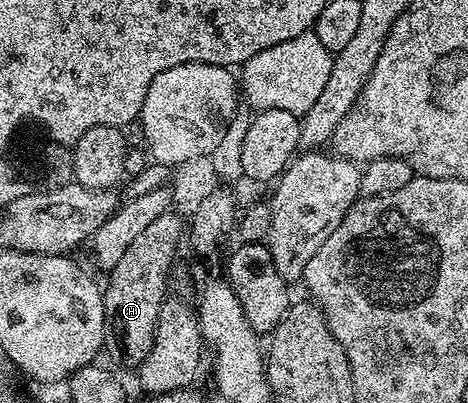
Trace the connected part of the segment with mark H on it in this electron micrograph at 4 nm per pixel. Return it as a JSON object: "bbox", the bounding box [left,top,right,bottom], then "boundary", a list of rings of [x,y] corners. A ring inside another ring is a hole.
{"bbox":[102,210,185,369],"boundary":[[[175,210],[167,211],[152,223],[132,243],[128,250],[117,261],[117,266],[106,273],[107,288],[102,289],[103,309],[105,310],[105,330],[103,331],[103,348],[105,356],[112,360],[112,365],[120,364],[123,368],[138,369],[141,362],[153,350],[153,338],[157,330],[157,322],[161,314],[161,306],[168,299],[167,275],[175,264],[175,255],[179,252],[179,239],[185,236],[185,220],[175,213]]]}

